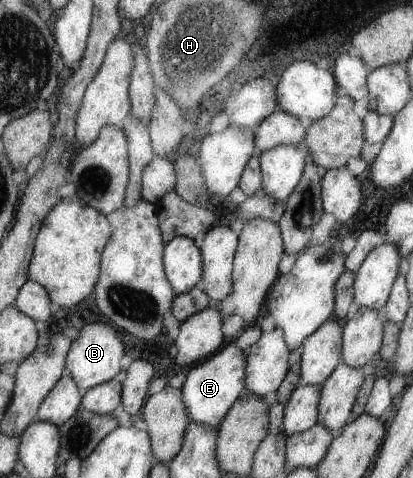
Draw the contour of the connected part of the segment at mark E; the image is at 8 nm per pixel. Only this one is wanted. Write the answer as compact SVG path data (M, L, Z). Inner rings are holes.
M231 341L208 360L203 360L185 371L186 379L181 389L191 420L217 428L228 415L232 405L241 399L247 390L247 357L235 342Z

